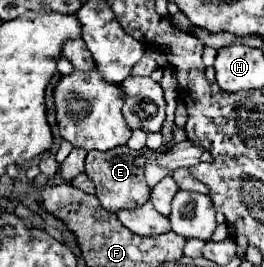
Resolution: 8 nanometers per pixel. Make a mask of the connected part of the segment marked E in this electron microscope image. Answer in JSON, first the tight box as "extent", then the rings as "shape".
{"extent":[86,145,150,213],"shape":[[[126,145],[104,153],[90,151],[86,157],[86,175],[96,185],[96,197],[100,199],[100,205],[110,213],[116,213],[120,209],[136,209],[150,199],[150,189],[146,185],[144,169],[146,169],[144,157],[140,157],[138,151],[132,151]]]}

